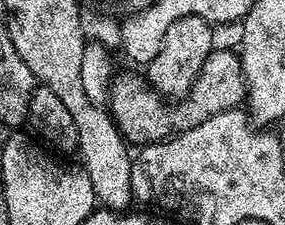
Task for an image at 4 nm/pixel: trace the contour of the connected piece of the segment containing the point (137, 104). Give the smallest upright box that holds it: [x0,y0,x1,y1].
[109,49,247,145]

